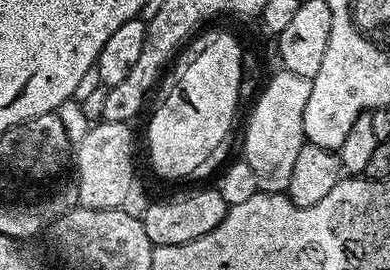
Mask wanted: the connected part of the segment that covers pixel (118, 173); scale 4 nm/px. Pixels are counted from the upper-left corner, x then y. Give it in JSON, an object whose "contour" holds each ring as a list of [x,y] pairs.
{"contour":[[[102,122],[90,125],[87,136],[75,146],[77,202],[96,210],[120,210],[133,186],[133,134],[130,123]]]}

